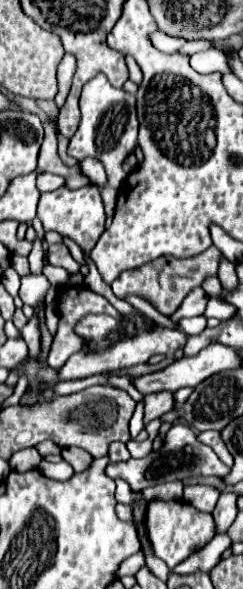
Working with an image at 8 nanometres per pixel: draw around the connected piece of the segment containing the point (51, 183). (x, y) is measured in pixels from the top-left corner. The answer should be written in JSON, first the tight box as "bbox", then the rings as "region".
{"bbox":[36,173,66,193],"region":[[[44,173],[44,175],[38,175],[36,185],[38,185],[38,191],[40,191],[40,193],[46,193],[46,191],[54,191],[54,189],[58,189],[58,187],[64,187],[64,185],[66,185],[66,179],[60,177],[60,175]]]}

